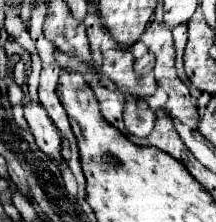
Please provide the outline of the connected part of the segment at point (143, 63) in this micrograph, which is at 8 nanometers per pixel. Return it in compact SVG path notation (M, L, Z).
M150 51L144 53L140 59L136 59L134 69L136 69L138 73L150 73L150 71L154 69L154 55L152 55Z

